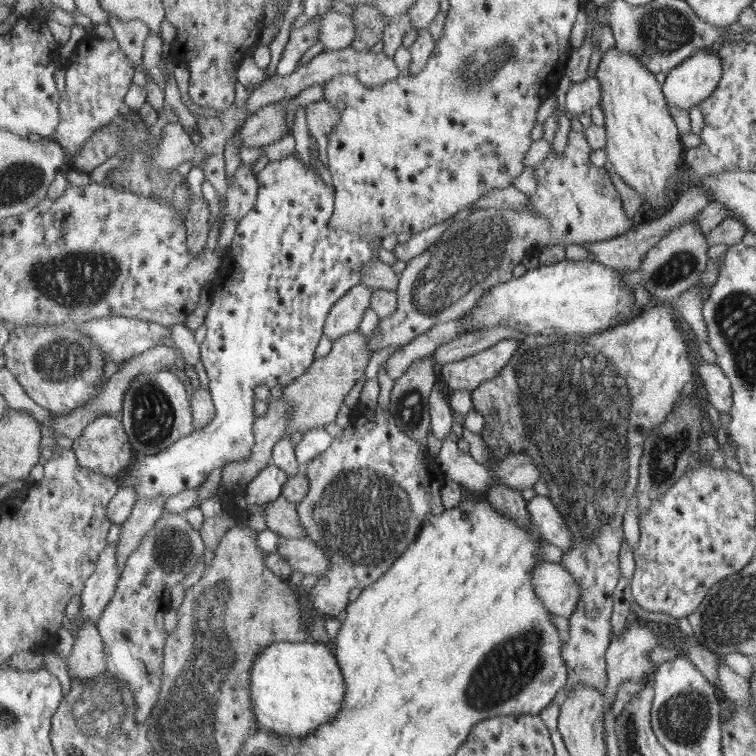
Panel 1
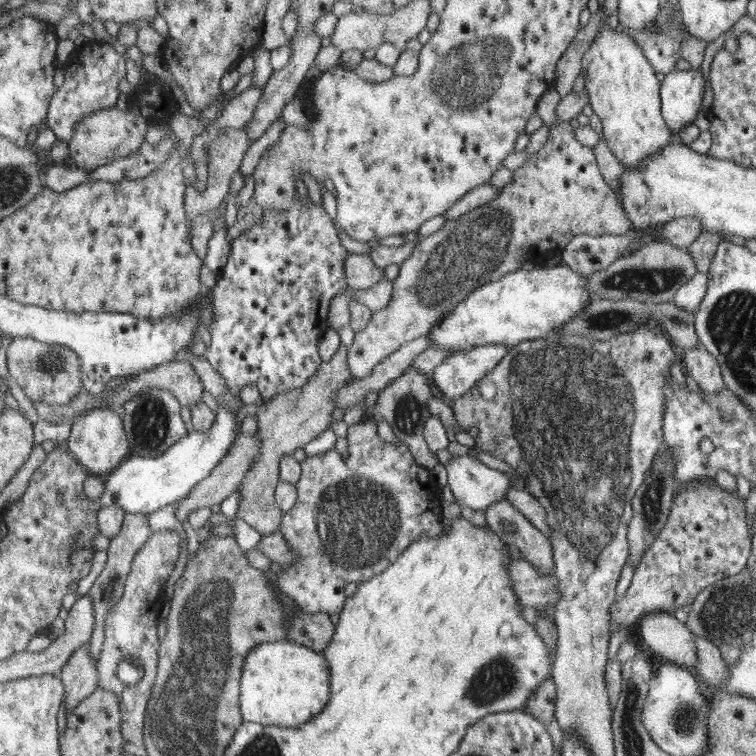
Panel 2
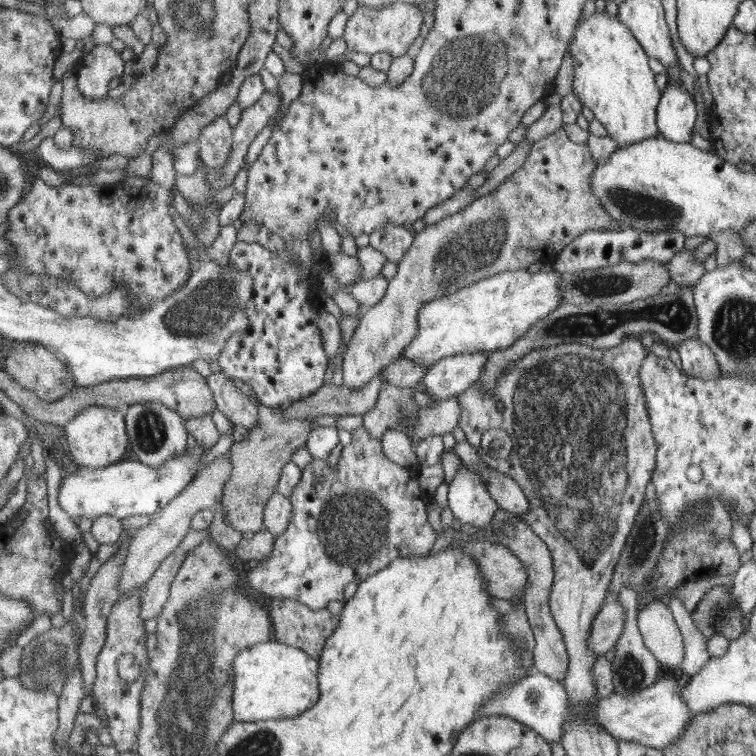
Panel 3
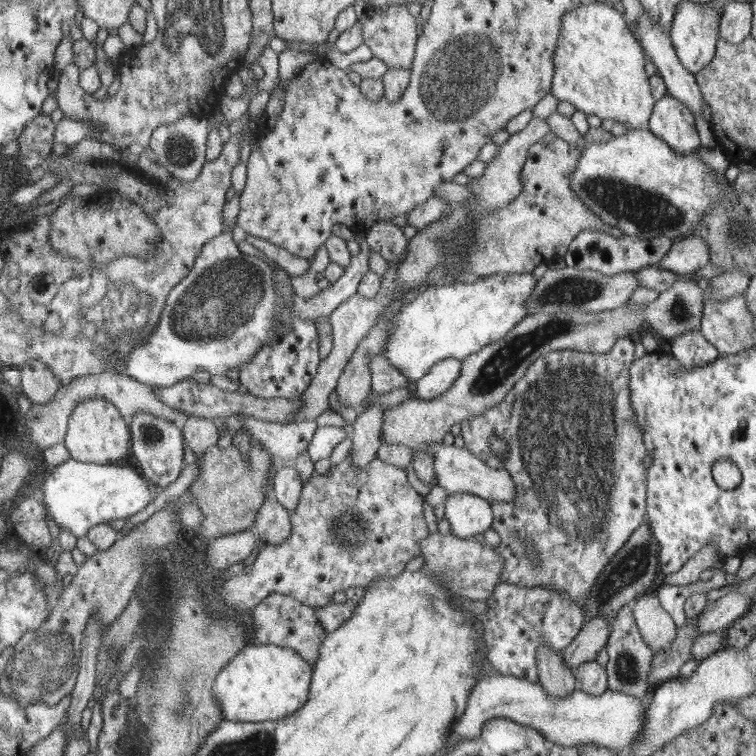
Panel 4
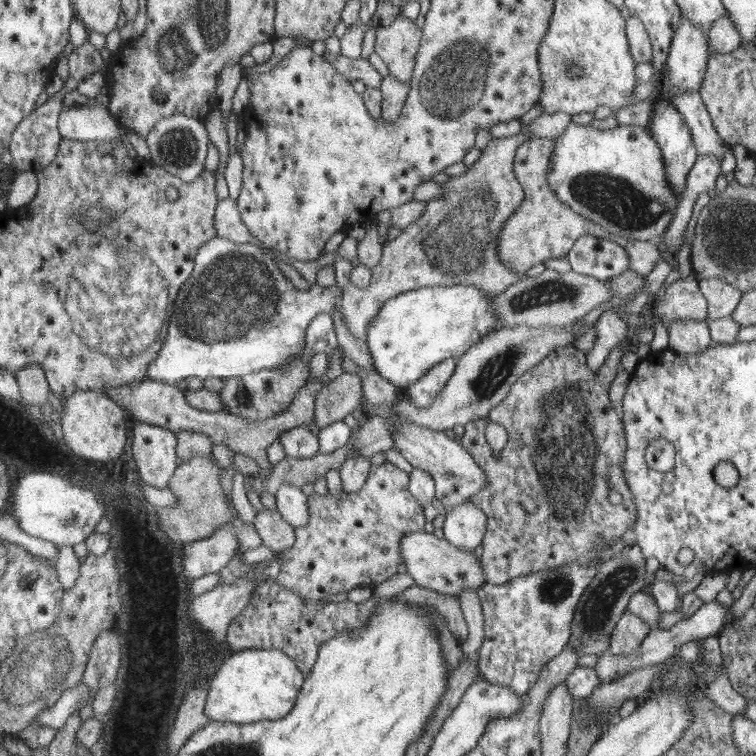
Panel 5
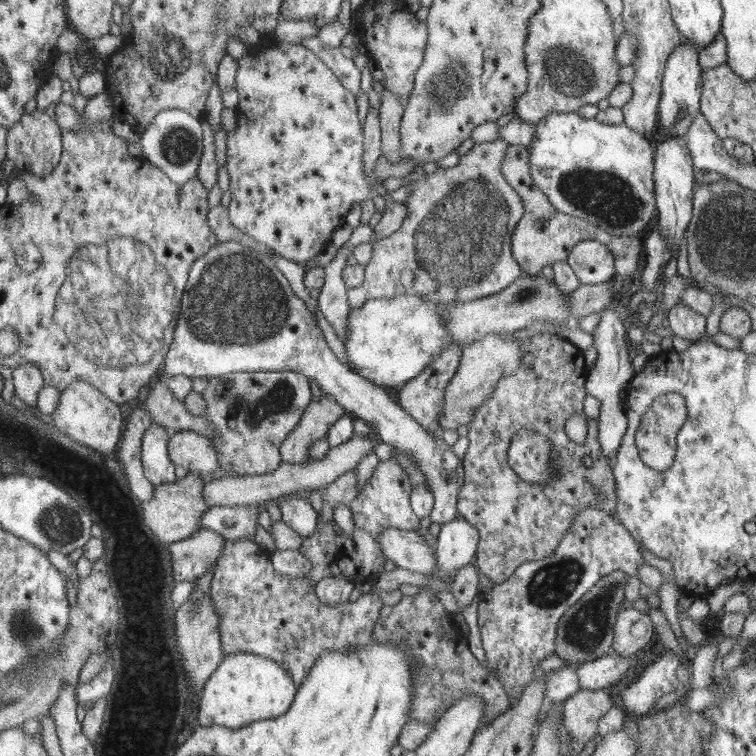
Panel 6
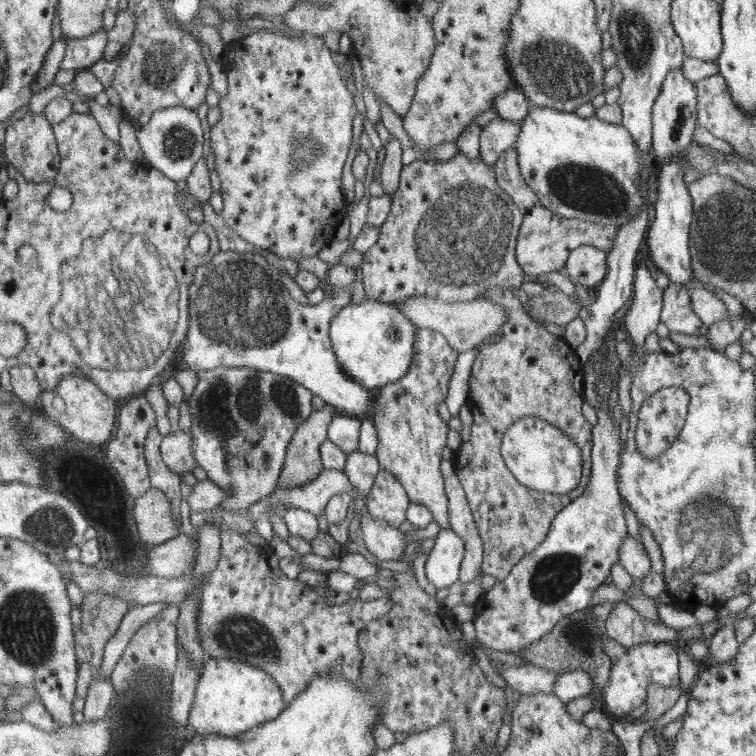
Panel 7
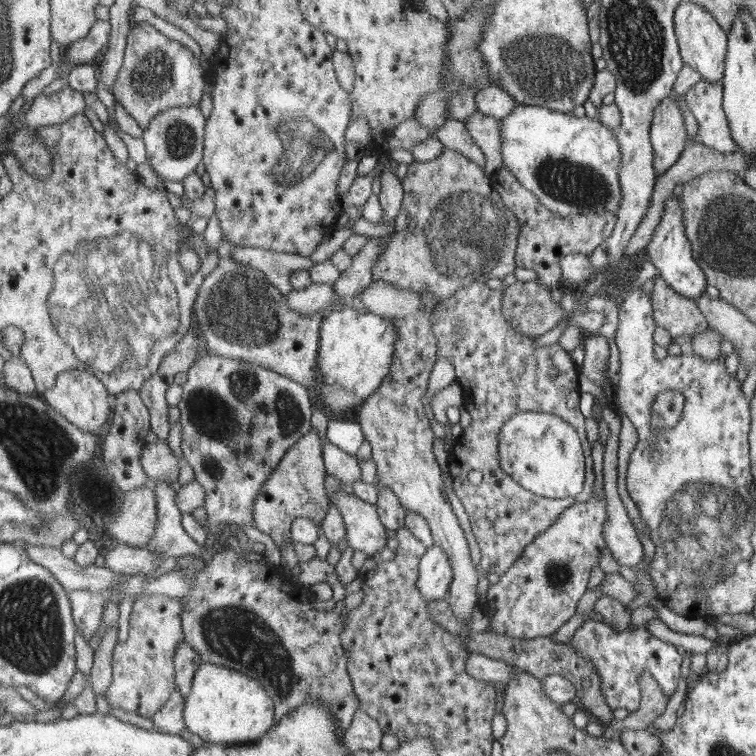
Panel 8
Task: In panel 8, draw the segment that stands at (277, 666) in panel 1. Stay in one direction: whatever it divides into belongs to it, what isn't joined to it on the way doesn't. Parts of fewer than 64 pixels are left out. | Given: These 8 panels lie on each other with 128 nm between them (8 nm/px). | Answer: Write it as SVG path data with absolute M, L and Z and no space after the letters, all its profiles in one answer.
M200 664L184 706L185 728L205 742L243 745L264 736L275 724L274 699L256 679L214 664Z

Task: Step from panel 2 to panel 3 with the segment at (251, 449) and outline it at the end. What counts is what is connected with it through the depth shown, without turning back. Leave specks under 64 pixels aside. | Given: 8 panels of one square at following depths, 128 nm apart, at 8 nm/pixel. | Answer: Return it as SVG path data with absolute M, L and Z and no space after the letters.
M230 454L220 455L201 472L198 472L195 480L186 489L183 489L183 492L178 494L176 498L173 498L165 508L152 514L150 516L152 521L148 525L134 531L134 535L130 537L131 543L119 580L119 591L121 592L119 598L146 583L160 566L161 561L174 552L174 549L182 542L191 528L193 515L204 509L214 510L221 506L223 490L226 481L231 478L232 471Z

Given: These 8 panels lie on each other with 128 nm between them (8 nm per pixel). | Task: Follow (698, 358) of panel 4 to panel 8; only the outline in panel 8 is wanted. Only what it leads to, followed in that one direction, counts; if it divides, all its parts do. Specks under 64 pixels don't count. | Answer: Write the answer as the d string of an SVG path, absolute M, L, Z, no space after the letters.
M659 275L654 277L650 298L657 326L668 330L673 338L694 336L709 328L697 301L677 294Z

